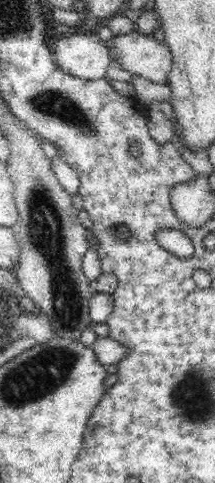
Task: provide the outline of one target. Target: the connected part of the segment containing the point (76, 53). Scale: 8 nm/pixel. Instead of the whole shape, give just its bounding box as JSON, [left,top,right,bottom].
[55,30,112,82]

